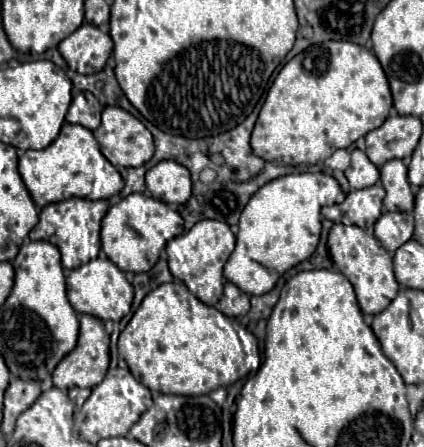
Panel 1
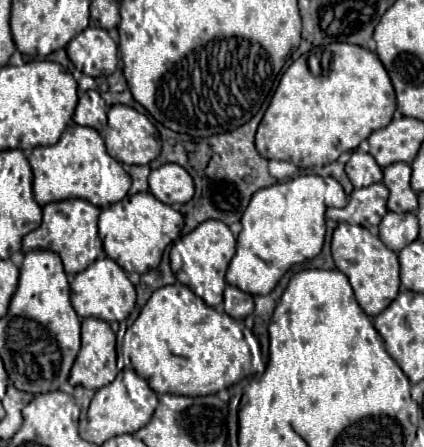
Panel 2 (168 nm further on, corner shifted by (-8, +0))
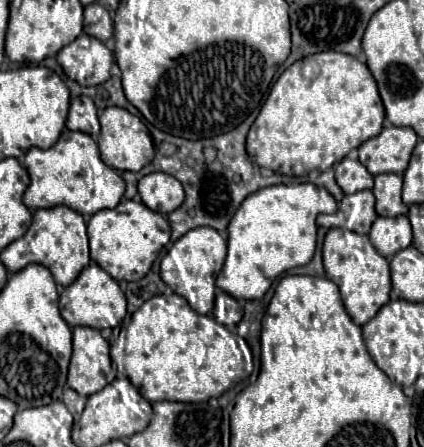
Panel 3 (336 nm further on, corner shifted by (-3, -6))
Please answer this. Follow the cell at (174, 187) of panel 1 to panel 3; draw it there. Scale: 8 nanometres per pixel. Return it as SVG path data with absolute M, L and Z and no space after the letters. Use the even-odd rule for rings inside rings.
M149 173L141 177L137 189L139 189L141 201L149 209L163 215L175 211L185 199L181 183L173 175L167 175L167 173Z

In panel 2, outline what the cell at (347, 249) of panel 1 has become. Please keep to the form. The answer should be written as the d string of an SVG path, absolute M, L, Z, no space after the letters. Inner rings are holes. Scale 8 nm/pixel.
M338 223L332 235L332 257L336 267L350 279L354 295L360 307L366 311L366 315L376 317L398 297L398 289L400 289L398 255L392 249L388 249L380 241L380 237L372 235L366 227Z

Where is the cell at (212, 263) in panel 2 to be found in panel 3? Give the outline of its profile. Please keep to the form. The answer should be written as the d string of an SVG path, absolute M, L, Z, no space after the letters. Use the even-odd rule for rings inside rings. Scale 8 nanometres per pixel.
M195 227L179 237L167 255L161 259L161 279L169 285L177 295L185 297L193 311L199 315L207 315L213 309L215 299L215 279L223 267L227 255L225 239L211 227Z

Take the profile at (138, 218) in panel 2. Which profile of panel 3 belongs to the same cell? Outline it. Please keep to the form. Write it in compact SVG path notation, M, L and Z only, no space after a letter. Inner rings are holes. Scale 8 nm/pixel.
M121 201L115 209L97 211L87 223L87 237L91 259L101 265L115 281L139 281L147 275L159 251L169 243L171 227L169 221L151 211L141 201Z

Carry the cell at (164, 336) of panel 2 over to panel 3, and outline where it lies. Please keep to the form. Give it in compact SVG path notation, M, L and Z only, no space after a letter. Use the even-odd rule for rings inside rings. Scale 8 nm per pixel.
M155 295L145 301L131 317L128 327L122 328L117 341L110 347L110 357L117 369L117 376L128 377L137 391L147 401L183 401L199 403L211 397L219 397L240 380L248 378L254 369L253 353L249 343L225 325L217 323L211 315L195 313L189 303L177 295Z

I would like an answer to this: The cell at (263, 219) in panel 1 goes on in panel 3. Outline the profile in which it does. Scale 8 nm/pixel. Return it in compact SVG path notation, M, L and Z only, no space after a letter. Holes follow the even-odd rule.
M295 183L295 185L271 185L265 189L259 189L257 193L249 195L227 227L227 259L223 263L221 273L217 275L217 287L229 293L235 299L261 299L269 283L279 277L283 271L307 265L315 253L315 241L317 241L317 225L315 219L319 213L335 213L337 201L329 195L327 189L317 187L313 183Z

